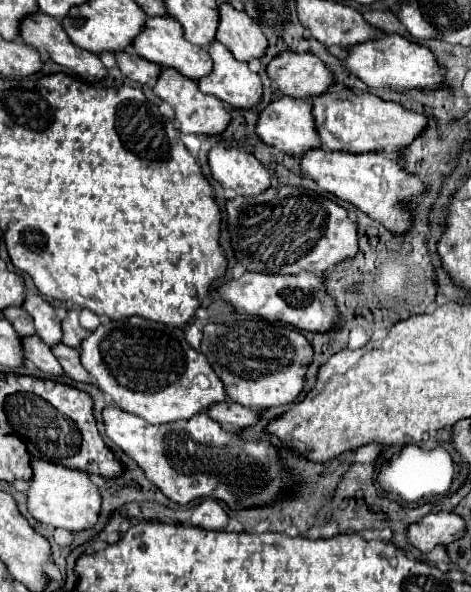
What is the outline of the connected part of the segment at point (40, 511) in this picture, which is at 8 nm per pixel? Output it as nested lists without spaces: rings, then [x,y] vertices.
[[[32,460],[32,478],[30,488],[26,490],[28,498],[28,512],[54,528],[66,528],[70,532],[84,530],[96,524],[100,512],[100,492],[90,482],[88,474],[82,470],[70,470],[66,466],[58,466],[56,462],[46,460]]]

